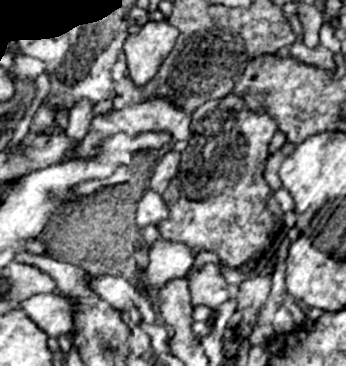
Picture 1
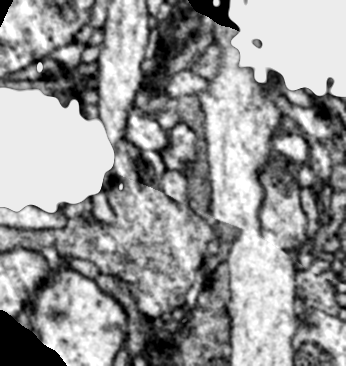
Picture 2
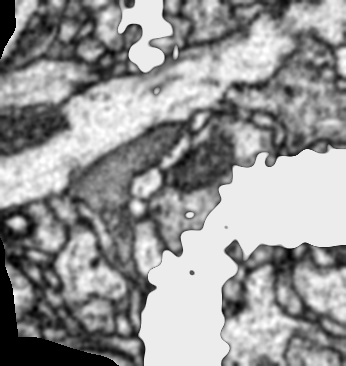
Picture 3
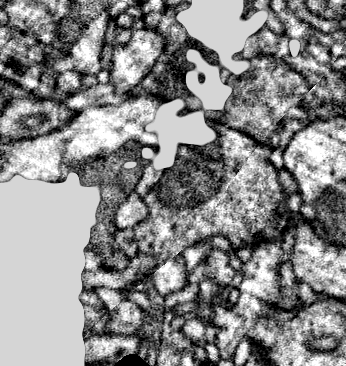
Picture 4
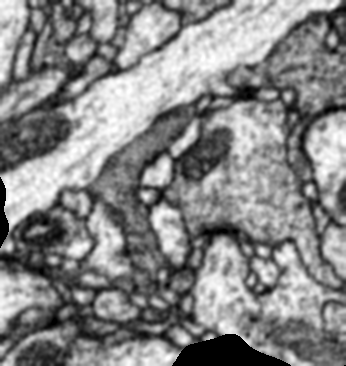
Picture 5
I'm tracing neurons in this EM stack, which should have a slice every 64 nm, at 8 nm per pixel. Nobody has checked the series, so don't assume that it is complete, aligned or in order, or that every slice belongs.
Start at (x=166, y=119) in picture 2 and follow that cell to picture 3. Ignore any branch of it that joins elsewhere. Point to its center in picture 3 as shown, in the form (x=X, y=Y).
(x=138, y=209)

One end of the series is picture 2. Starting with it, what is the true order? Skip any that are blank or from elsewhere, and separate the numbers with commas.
2, 5, 3, 4, 1

